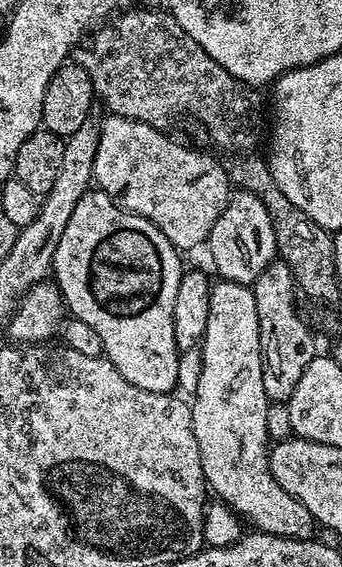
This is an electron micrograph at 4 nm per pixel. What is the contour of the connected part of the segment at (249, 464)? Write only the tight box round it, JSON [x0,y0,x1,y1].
[190,278,316,540]

